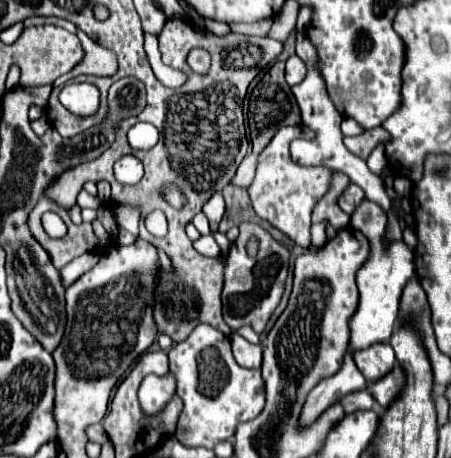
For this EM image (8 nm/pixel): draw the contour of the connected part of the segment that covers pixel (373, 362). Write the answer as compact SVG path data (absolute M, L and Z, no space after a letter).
M383 342L373 344L365 350L355 350L353 358L355 358L355 366L365 376L367 382L383 378L395 366L395 352L389 344Z

